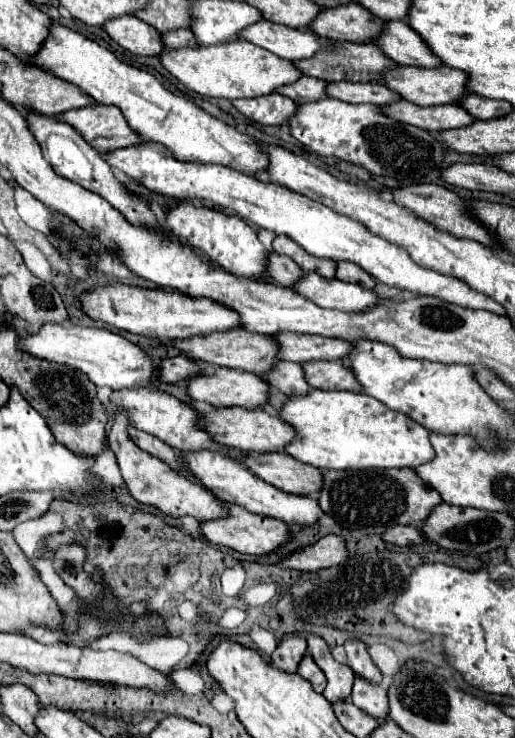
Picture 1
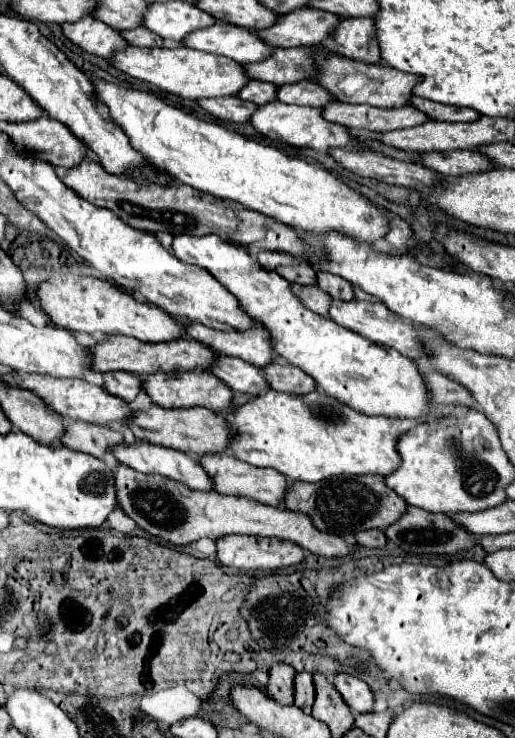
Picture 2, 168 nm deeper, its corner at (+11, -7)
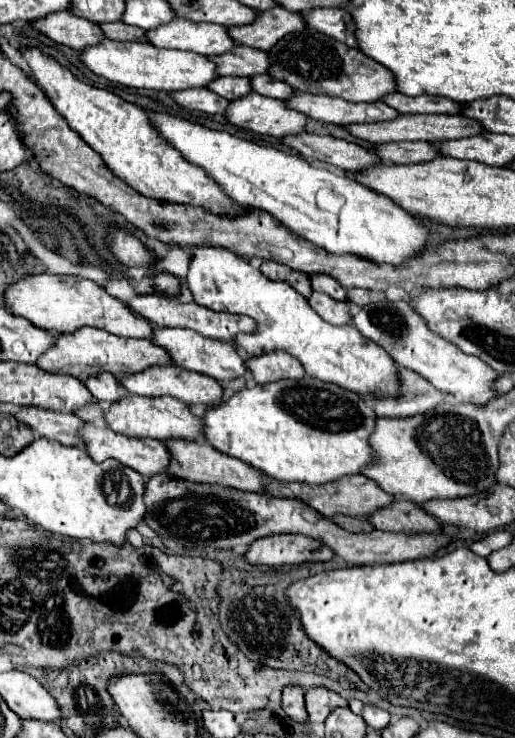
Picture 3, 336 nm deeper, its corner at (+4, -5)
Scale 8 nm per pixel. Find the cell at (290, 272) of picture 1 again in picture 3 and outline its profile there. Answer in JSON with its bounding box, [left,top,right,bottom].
[309,291,351,325]

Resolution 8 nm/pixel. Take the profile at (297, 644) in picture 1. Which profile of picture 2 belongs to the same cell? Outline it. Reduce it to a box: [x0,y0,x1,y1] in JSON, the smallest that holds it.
[268,663,296,705]

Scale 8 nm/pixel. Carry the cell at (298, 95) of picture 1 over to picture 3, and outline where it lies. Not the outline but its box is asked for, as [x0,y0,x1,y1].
[209,77,253,101]

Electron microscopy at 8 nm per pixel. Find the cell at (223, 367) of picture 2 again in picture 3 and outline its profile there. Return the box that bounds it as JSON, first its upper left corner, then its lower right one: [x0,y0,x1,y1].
[153,329,249,383]

